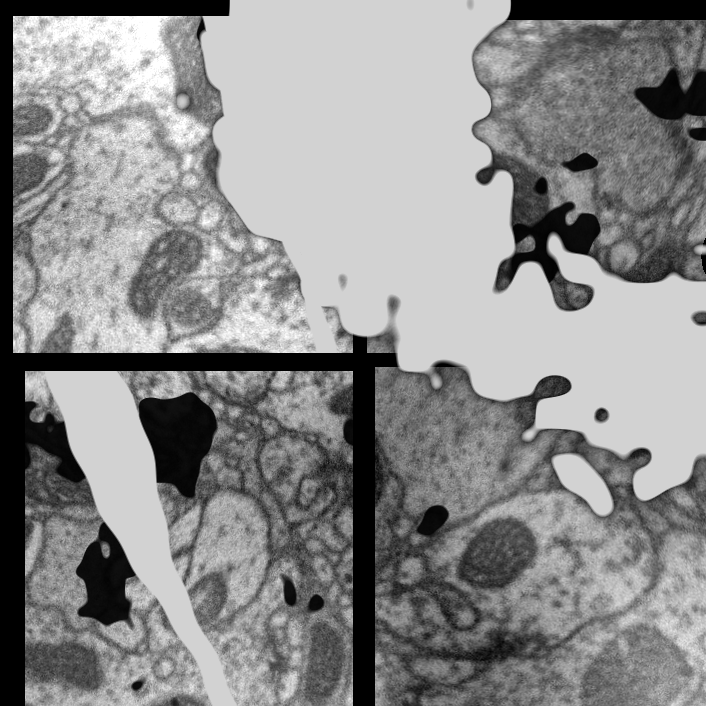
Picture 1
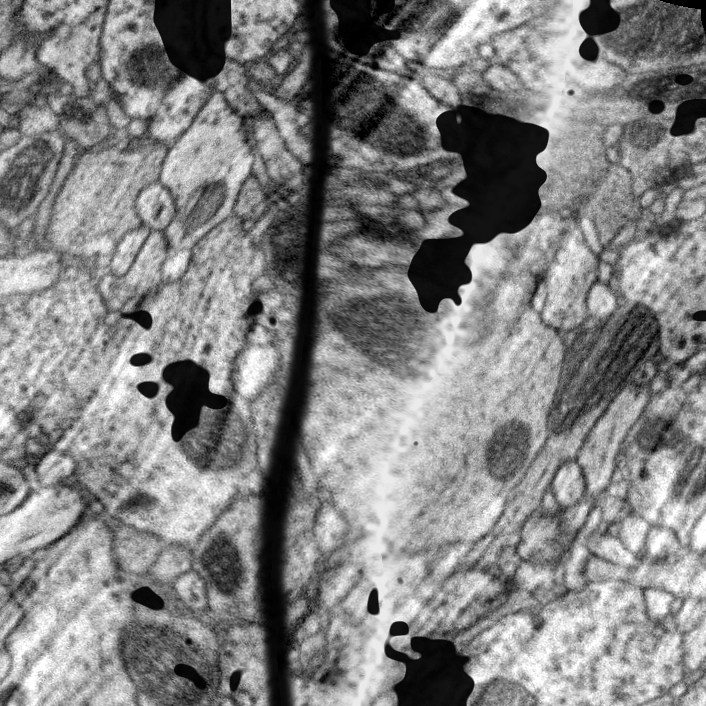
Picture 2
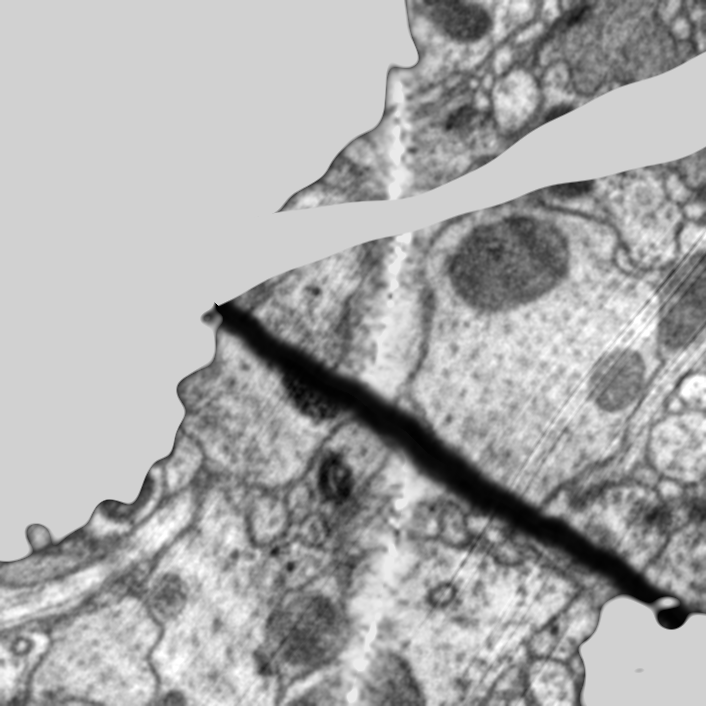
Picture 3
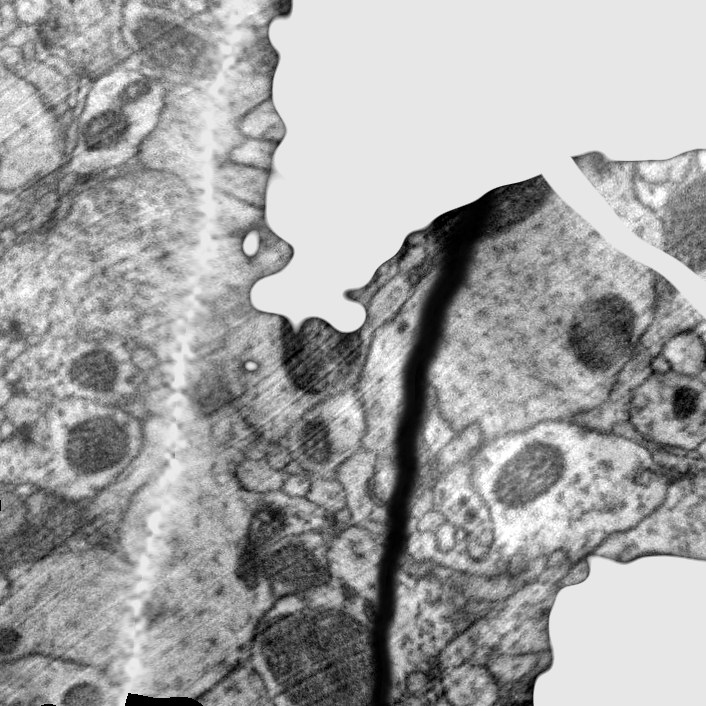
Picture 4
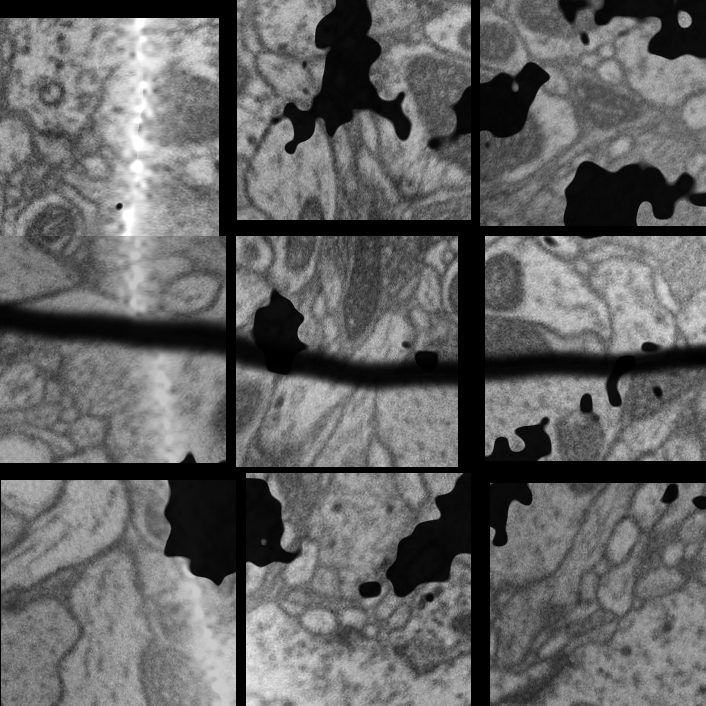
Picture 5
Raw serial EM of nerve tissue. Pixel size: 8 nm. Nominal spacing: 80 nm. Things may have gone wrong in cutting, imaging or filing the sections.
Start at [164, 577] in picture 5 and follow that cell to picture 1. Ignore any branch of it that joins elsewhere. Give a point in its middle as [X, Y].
[179, 210]

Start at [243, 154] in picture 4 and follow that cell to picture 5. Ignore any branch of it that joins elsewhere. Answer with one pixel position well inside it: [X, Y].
[195, 293]

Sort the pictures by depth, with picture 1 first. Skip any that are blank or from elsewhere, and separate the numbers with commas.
1, 4, 3, 2, 5

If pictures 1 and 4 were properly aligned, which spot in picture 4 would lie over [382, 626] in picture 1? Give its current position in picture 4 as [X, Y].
[411, 567]

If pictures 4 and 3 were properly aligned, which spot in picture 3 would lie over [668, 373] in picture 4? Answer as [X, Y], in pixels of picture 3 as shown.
[680, 404]

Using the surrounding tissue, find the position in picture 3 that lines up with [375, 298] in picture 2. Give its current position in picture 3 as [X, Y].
[473, 242]

